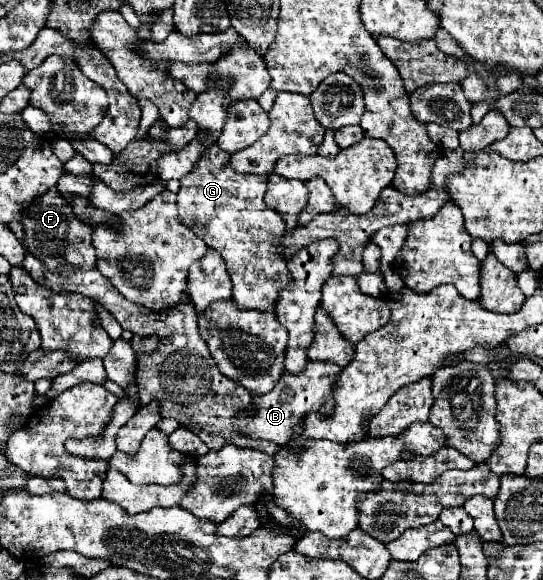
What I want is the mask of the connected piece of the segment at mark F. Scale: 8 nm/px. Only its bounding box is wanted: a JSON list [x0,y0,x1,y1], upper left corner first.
[23,189,95,271]

